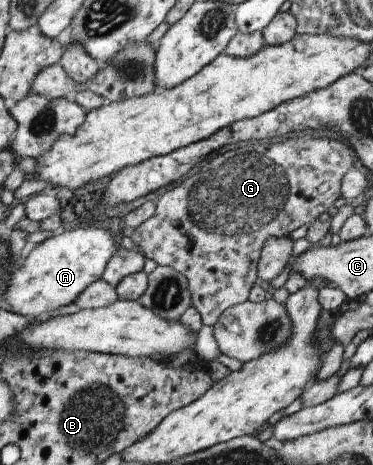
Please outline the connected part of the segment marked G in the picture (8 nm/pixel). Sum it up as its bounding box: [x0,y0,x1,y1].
[131,135,355,326]

